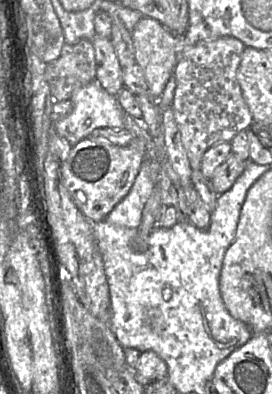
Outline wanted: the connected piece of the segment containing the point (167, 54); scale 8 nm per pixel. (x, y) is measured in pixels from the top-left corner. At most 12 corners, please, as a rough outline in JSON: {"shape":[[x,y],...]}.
{"shape":[[142,17],[131,31],[136,63],[158,100],[181,38]]}

